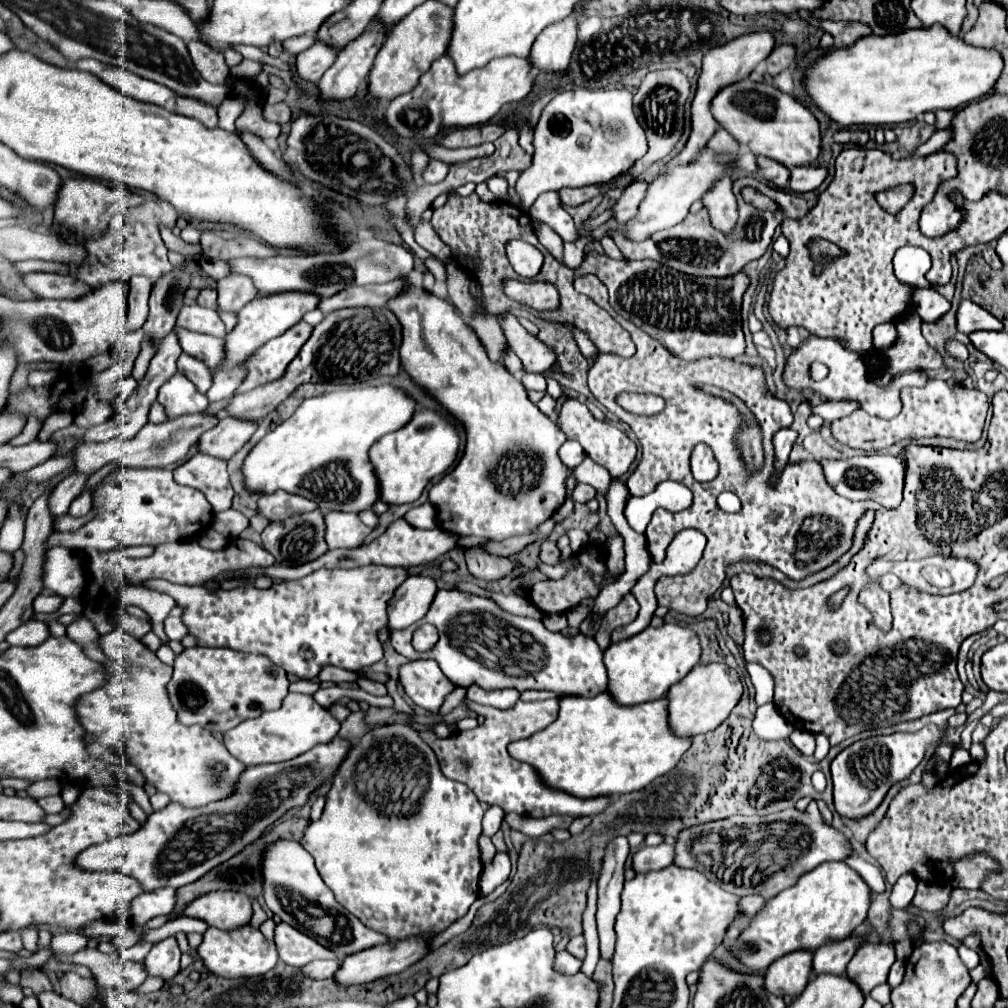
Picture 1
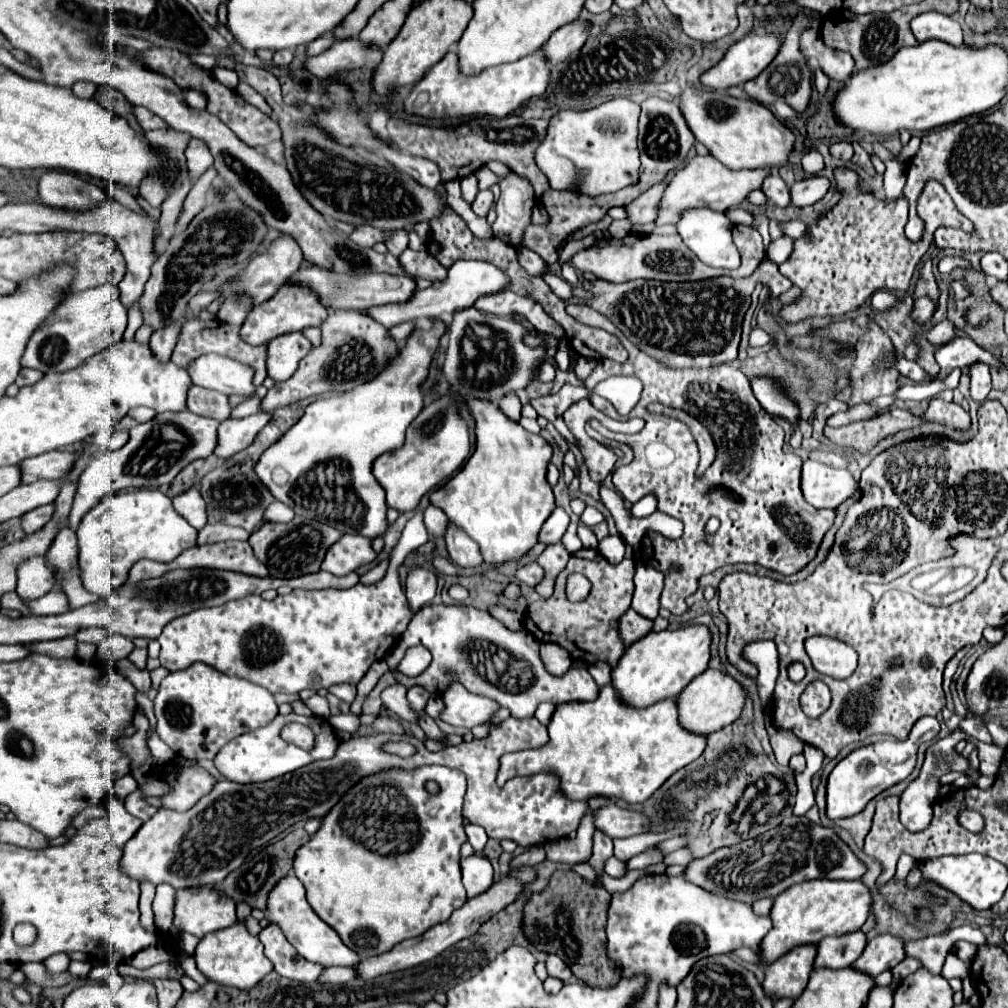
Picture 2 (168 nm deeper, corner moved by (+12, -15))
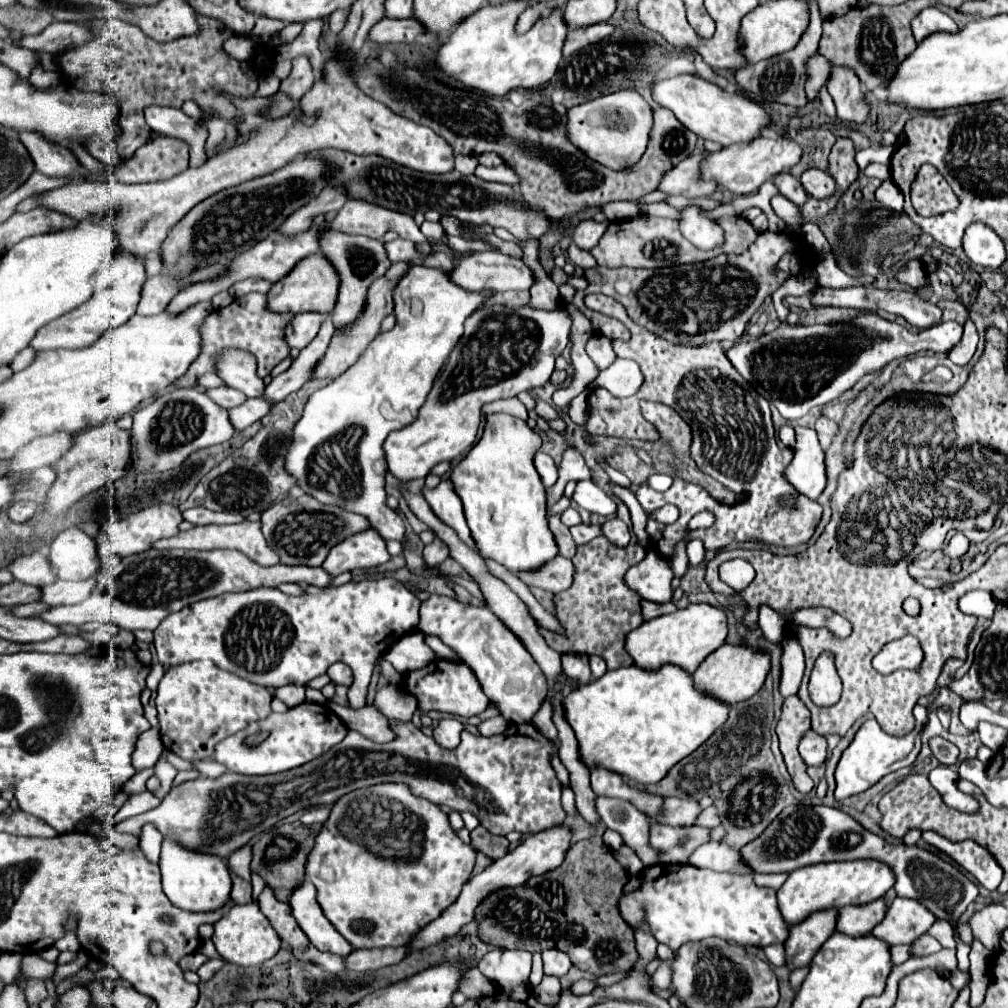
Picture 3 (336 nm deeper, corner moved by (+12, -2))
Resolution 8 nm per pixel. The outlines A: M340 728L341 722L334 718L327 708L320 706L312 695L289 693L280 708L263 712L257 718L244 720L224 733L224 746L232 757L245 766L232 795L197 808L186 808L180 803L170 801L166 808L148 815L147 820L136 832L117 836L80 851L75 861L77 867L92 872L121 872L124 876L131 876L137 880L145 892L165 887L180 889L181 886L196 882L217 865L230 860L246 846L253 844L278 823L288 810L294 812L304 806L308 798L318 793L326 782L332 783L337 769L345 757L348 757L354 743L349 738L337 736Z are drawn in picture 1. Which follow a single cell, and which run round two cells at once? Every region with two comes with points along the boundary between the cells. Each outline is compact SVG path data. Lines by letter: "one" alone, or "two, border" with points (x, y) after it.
A: two, border (336, 734), (330, 741), (317, 743), (292, 759), (245, 767)

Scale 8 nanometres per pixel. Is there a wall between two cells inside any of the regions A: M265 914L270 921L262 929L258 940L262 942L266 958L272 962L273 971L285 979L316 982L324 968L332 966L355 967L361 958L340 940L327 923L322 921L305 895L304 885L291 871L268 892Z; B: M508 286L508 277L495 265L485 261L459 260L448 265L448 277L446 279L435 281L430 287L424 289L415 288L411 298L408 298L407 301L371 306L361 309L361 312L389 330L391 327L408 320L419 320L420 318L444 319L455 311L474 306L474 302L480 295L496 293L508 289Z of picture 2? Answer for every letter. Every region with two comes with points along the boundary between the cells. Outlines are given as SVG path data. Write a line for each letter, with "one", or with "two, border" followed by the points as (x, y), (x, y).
A: two, border (270, 922), (273, 922), (279, 928), (297, 952), (323, 968)
B: one

